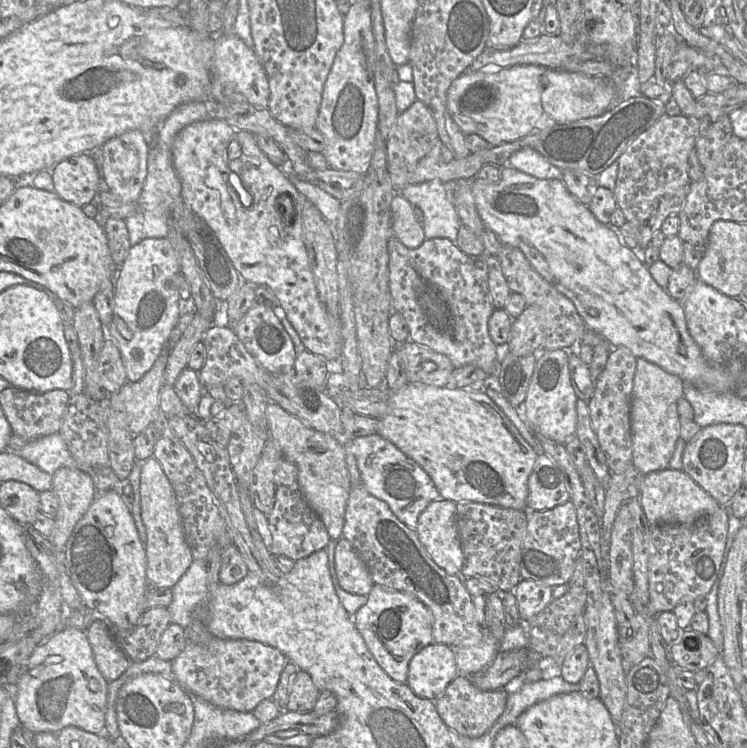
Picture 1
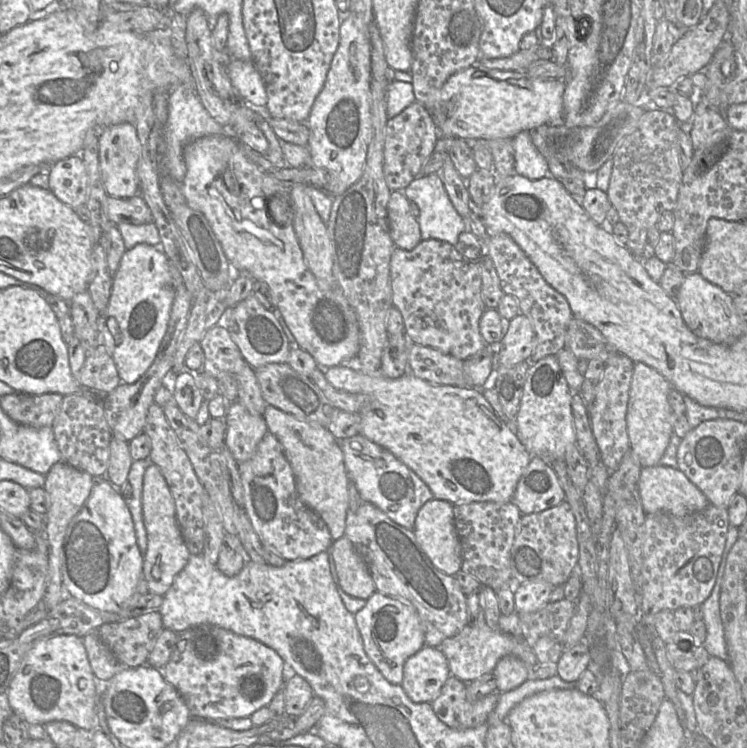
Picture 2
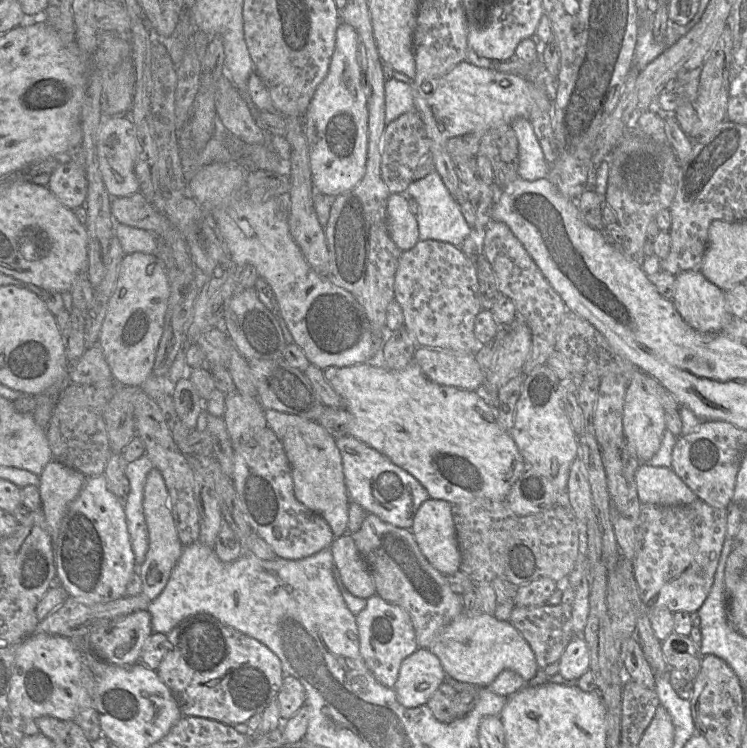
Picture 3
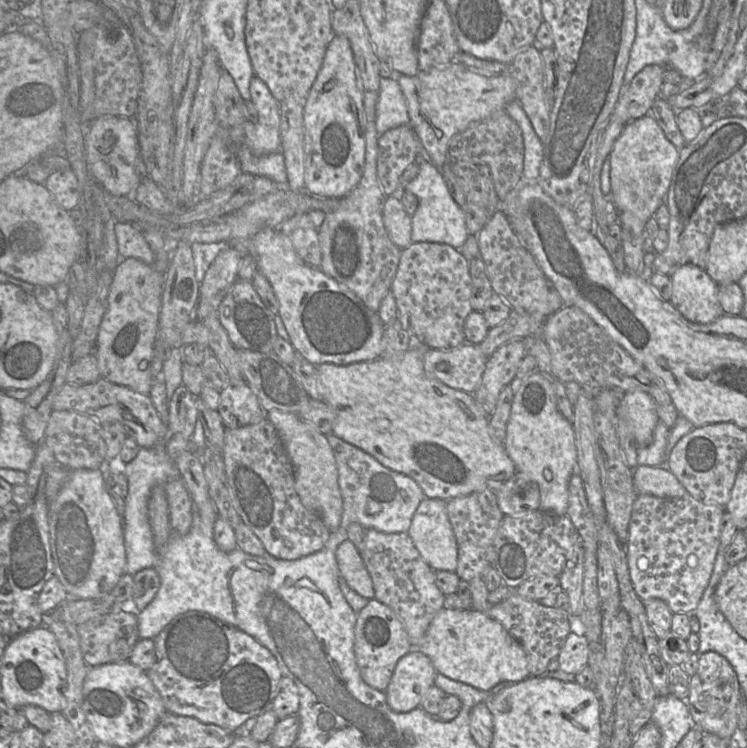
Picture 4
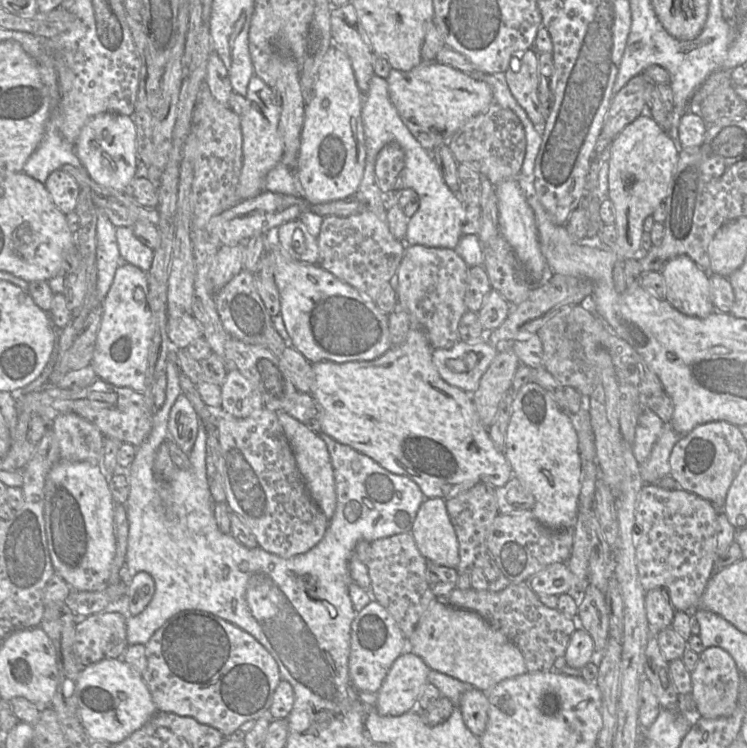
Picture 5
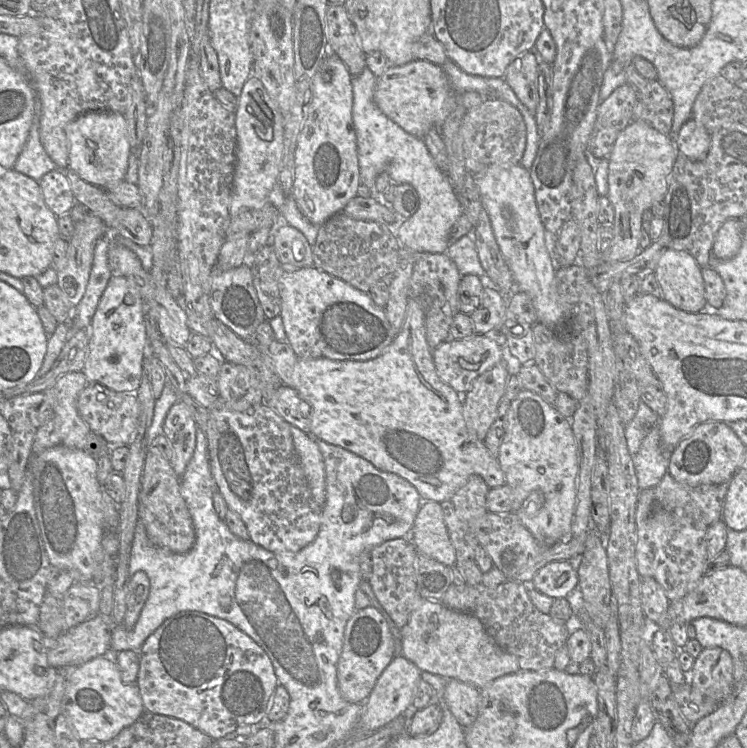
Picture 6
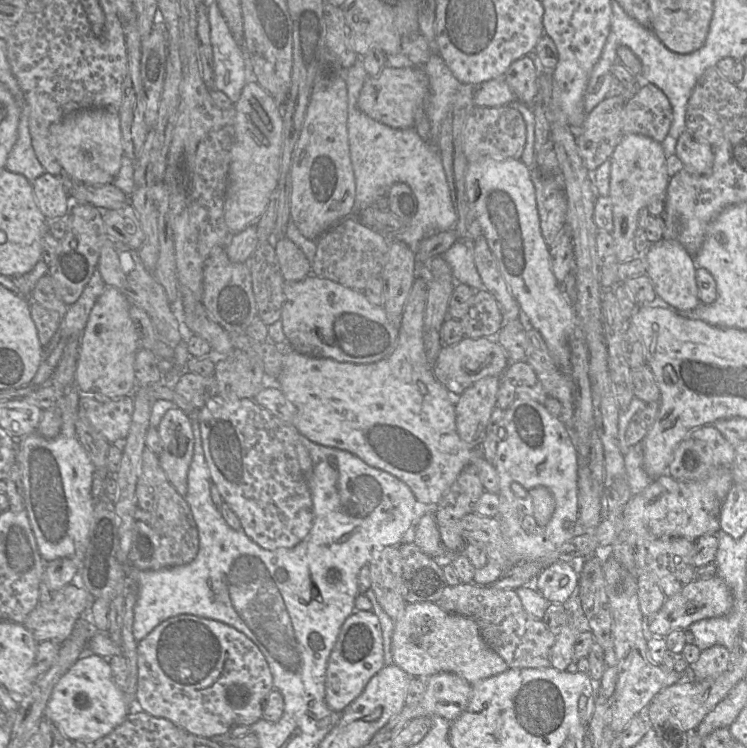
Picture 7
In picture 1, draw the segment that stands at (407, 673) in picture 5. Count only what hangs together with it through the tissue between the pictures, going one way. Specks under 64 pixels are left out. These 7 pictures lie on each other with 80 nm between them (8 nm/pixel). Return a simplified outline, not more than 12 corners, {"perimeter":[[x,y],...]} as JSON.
{"perimeter":[[432,643],[411,659],[406,683],[436,700],[458,675],[454,649]]}

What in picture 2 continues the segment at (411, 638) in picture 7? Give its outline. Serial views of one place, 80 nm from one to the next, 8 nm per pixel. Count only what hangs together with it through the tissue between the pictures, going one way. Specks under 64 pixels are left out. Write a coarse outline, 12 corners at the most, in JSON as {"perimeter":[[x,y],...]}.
{"perimeter":[[468,624],[438,648],[451,676],[471,682],[507,655],[530,671],[537,656],[524,637]]}

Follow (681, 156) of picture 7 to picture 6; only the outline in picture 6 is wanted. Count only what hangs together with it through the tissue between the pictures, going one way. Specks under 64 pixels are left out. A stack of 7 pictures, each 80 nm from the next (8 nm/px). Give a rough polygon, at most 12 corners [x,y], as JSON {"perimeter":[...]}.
{"perimeter":[[690,118],[677,139],[680,154],[703,161],[711,134]]}

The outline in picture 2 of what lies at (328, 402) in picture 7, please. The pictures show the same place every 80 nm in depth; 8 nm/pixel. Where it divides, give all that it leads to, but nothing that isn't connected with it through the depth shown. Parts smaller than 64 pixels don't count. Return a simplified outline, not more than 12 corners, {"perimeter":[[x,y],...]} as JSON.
{"perimeter":[[328,367],[360,434],[453,505],[512,501],[532,456],[473,388]]}

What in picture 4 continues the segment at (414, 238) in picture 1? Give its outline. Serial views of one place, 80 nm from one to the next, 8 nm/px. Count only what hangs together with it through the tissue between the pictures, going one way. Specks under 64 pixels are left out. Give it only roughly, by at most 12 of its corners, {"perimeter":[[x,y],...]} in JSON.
{"perimeter":[[390,195],[383,223],[400,249],[411,243],[412,217]]}

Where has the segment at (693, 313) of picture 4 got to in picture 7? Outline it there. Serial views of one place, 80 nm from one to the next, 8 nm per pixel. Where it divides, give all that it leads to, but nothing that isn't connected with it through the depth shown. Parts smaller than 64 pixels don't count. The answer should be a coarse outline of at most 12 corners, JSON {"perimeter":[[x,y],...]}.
{"perimeter":[[662,239],[644,257],[659,300],[678,312],[701,304],[694,257]]}

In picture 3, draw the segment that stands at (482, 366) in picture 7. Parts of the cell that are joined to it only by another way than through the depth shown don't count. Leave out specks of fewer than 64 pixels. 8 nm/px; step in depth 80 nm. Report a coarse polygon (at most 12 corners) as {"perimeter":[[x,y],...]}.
{"perimeter":[[418,346],[429,380],[476,391],[485,380],[474,354]]}

